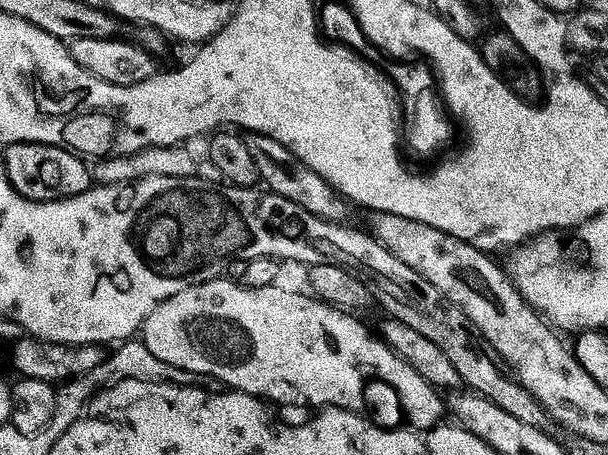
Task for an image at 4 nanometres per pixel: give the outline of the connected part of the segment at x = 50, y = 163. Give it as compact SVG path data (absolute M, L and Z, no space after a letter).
M55 143L7 145L5 152L8 153L4 156L5 162L8 163L6 175L19 196L39 204L49 204L55 200L80 196L93 187L93 169L88 169L67 147L56 147Z

